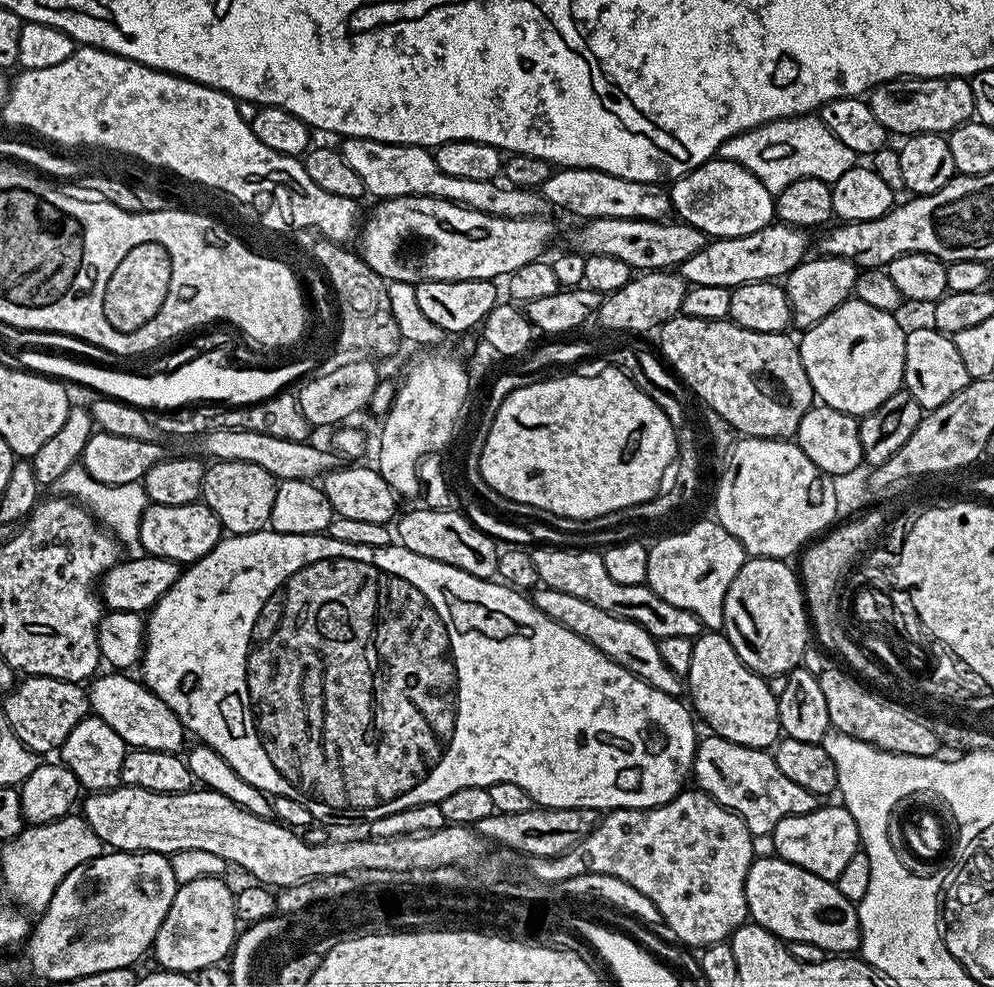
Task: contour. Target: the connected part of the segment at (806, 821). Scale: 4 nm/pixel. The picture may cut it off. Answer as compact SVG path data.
M818 806L806 814L793 814L782 818L782 822L778 822L778 826L772 831L770 843L776 847L773 849L780 859L831 882L838 878L838 874L842 874L842 869L861 847L858 826L842 806Z

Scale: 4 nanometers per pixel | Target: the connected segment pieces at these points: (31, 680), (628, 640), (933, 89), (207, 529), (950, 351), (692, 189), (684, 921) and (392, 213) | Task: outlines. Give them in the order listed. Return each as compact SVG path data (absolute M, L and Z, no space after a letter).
M24 676L17 683L11 694L3 697L2 709L8 719L9 726L17 736L18 741L32 753L43 754L42 752L55 753L70 738L70 732L78 722L88 719L90 715L90 696L83 683L75 680L58 680L56 678L46 678L45 676Z
M547 586L535 589L534 603L538 610L566 630L570 630L598 649L606 658L618 662L626 670L633 672L638 678L656 688L667 696L679 697L682 692L682 680L674 674L666 662L662 662L660 645L656 637L651 636L642 626L638 626L633 620L618 618L594 606L592 602L586 602L586 598L574 598L574 594L566 594L562 590L554 590Z
M949 76L947 80L917 80L913 92L900 96L900 92L907 90L908 84L907 79L894 80L890 84L878 85L870 93L874 118L878 118L890 134L896 135L897 132L900 138L944 136L969 123L976 115L972 86L963 76Z
M197 502L186 506L162 506L149 503L140 519L140 548L147 555L173 560L178 565L193 564L205 556L222 538L218 518L207 504Z
M925 326L909 331L905 335L906 366L904 367L904 388L909 396L915 398L924 410L941 408L950 402L970 382L966 366L958 355L958 346L953 337Z
M713 158L671 181L672 212L683 223L694 226L709 238L745 236L768 227L774 220L774 196L740 164Z
M699 790L691 791L681 791L680 795L675 796L668 804L663 804L657 808L613 808L607 814L601 815L595 827L583 833L582 840L592 844L592 864L584 864L582 871L586 874L613 875L614 878L620 878L629 883L639 893L650 898L650 901L657 907L663 927L668 927L686 947L703 950L711 947L712 944L725 943L732 933L738 931L749 919L748 903L746 902L746 874L754 859L754 853L752 853L754 837L737 812L731 812L730 809L722 807L721 804L715 804Z
M403 196L380 200L377 208L368 216L368 221L362 224L359 255L385 281L410 283L418 285L423 280L490 280L499 281L512 275L518 266L526 266L530 262L541 259L544 247L552 240L556 228L551 219L537 218L527 220L518 218L498 218L490 214L482 214L473 208L455 204L442 198L429 196Z

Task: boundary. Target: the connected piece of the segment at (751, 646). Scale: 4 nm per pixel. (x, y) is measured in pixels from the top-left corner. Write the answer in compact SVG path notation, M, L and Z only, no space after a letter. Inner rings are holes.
M759 558L745 559L738 570L734 582L730 582L730 590L726 590L724 599L723 634L734 646L734 654L742 658L742 662L751 672L756 672L765 678L783 676L801 663L804 651L810 640L810 621L804 603L802 585L794 571L793 565L783 560L761 560Z

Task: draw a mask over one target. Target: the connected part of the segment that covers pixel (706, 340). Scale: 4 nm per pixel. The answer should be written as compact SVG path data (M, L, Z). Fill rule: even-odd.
M677 314L660 325L658 335L665 358L672 363L673 370L688 383L689 390L704 406L717 411L737 433L745 437L791 441L802 418L814 406L814 393L810 378L802 366L797 341L791 340L784 332L755 332L746 330L727 318L702 320Z

